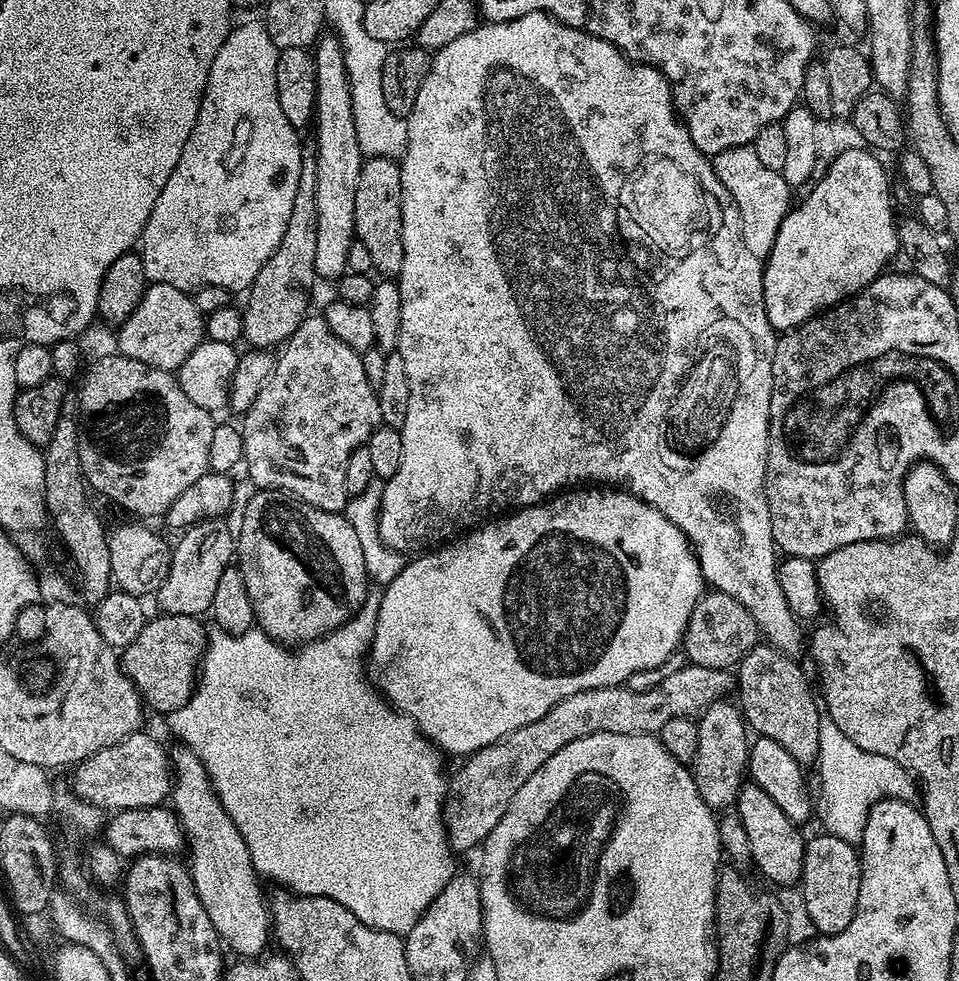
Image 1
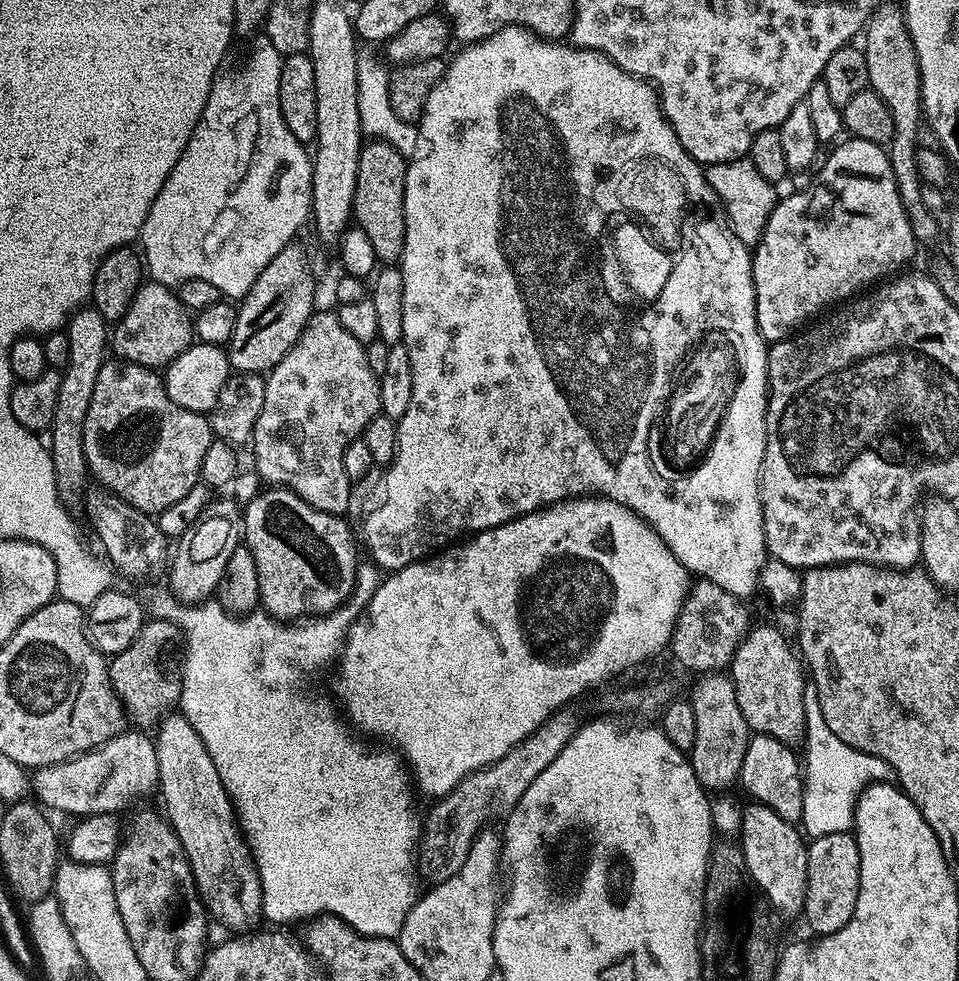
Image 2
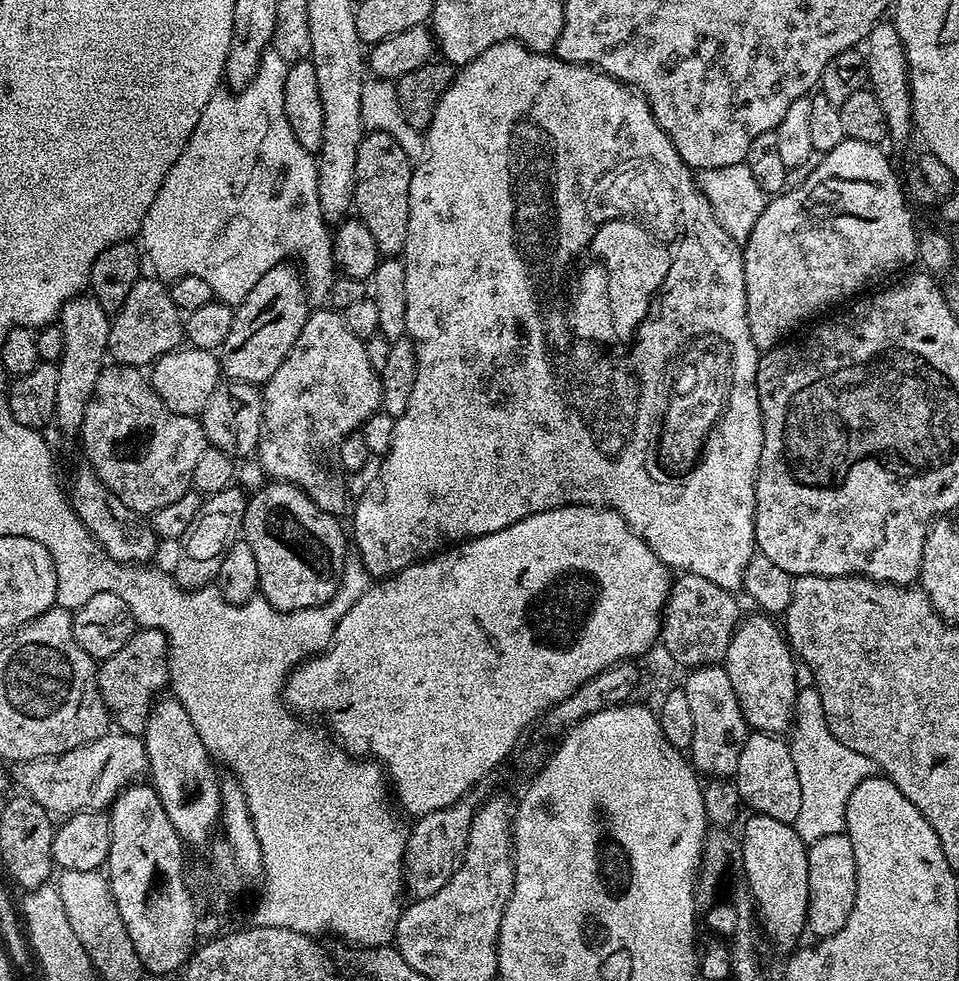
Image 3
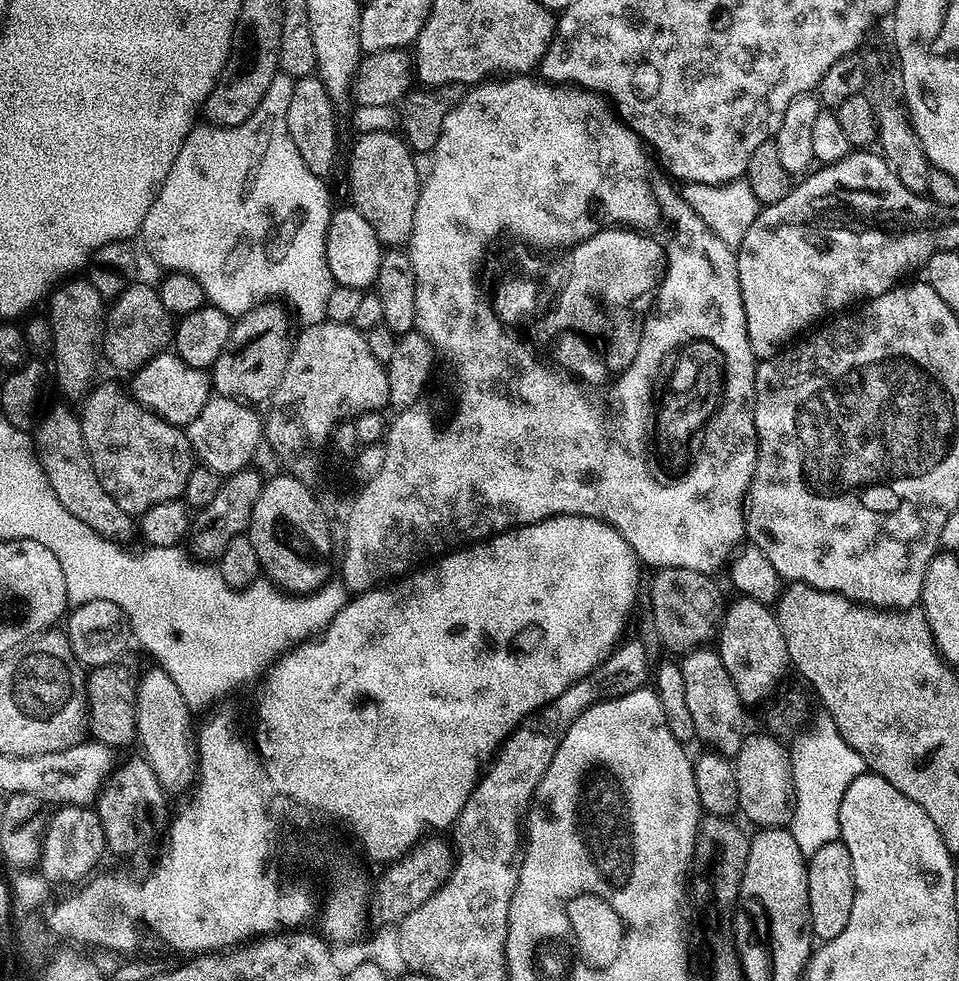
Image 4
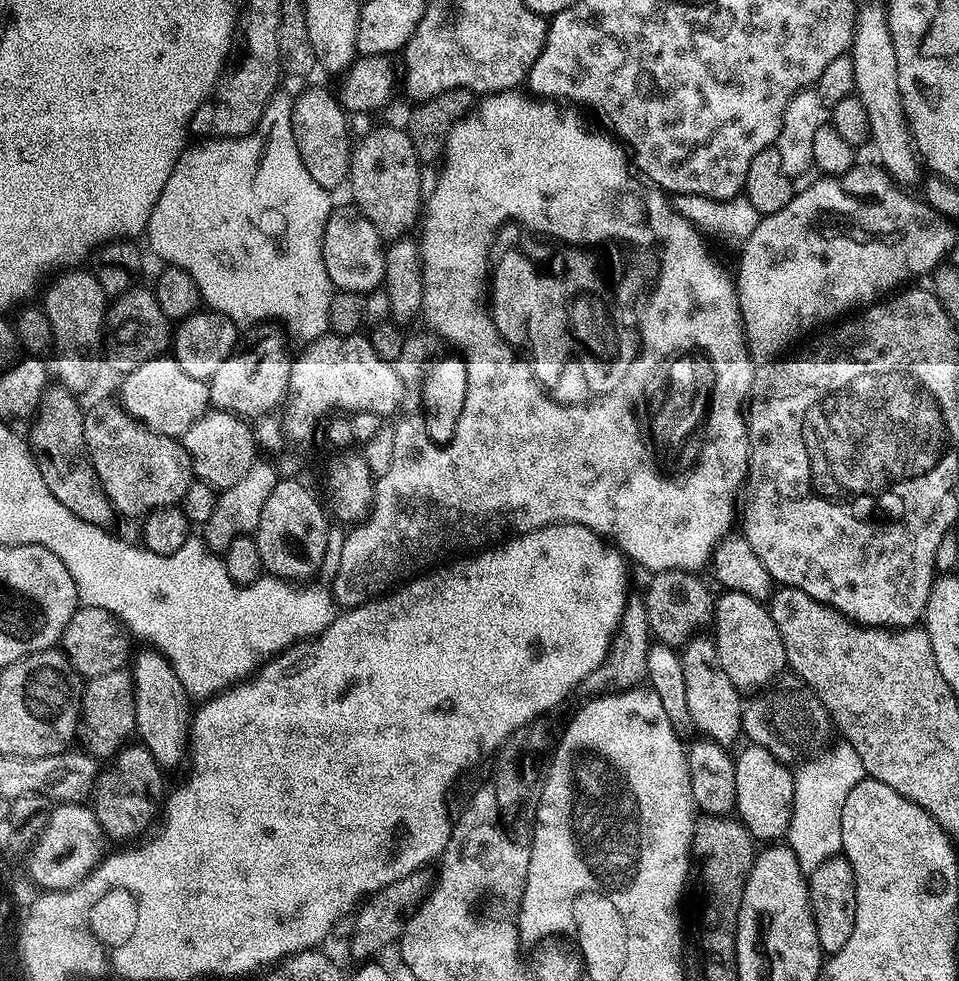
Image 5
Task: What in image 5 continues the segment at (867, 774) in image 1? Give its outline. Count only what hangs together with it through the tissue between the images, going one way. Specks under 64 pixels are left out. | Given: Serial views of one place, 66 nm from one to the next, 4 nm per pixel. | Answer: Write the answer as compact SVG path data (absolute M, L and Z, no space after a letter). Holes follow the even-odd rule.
M837 739L835 743L825 752L810 757L794 772L794 806L786 833L786 844L798 858L800 867L808 874L825 858L841 851L840 808L846 802L846 794L850 794L850 790L854 790L858 781L866 776L862 758L854 754L854 746L842 739Z

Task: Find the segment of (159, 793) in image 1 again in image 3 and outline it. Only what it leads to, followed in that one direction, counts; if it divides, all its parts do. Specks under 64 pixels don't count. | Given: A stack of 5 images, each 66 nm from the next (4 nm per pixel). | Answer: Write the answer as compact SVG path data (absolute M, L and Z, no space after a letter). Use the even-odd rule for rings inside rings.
M116 730L61 756L30 760L17 768L20 769L15 769L14 780L24 787L23 795L34 798L50 814L67 818L76 812L105 811L123 788L137 783L143 777L140 775L148 772L148 754L139 735Z

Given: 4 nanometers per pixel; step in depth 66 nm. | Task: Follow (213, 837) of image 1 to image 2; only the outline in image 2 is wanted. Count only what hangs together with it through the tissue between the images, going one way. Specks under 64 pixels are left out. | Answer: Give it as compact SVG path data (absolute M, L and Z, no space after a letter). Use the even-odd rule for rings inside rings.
M169 714L160 721L154 732L154 743L158 754L158 796L164 799L163 815L166 817L180 844L184 848L186 858L192 867L196 879L196 889L200 891L200 901L213 921L216 920L232 934L251 934L261 927L264 915L262 902L262 886L256 863L248 849L248 842L236 818L232 800L218 778L218 770L214 770L214 762L202 742L198 738L198 730L190 726L188 719L182 714Z

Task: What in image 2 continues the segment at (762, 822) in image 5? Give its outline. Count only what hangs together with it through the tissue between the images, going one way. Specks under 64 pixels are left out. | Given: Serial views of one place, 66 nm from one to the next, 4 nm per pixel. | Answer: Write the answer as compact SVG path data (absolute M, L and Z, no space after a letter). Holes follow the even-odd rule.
M753 735L746 746L746 758L742 758L739 787L749 792L751 799L758 804L770 806L778 818L799 825L802 821L802 798L804 797L804 778L802 760L796 756L789 745L778 742L778 738Z

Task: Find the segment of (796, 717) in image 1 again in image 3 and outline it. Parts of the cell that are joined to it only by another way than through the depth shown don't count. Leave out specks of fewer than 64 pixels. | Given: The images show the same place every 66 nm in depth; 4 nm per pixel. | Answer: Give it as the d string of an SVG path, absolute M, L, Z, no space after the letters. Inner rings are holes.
M745 615L741 619L732 636L728 653L724 655L722 666L730 678L730 686L734 686L738 706L746 718L749 729L784 734L793 727L796 714L797 661L785 633L781 629L779 632L768 621L771 619L767 615L755 615Z

